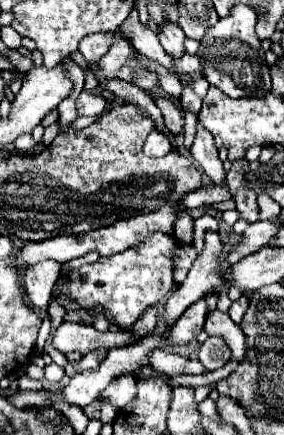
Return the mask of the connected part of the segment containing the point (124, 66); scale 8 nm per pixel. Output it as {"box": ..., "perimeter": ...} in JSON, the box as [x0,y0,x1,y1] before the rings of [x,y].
{"box":[92,29,158,91],"perimeter":[[[116,29],[114,31],[114,41],[108,49],[108,53],[100,59],[98,67],[92,71],[96,73],[98,81],[102,79],[124,79],[130,81],[146,91],[158,87],[158,75],[150,69],[146,69],[146,65],[138,59],[138,51],[132,47],[132,43],[128,41],[128,37]]]}

